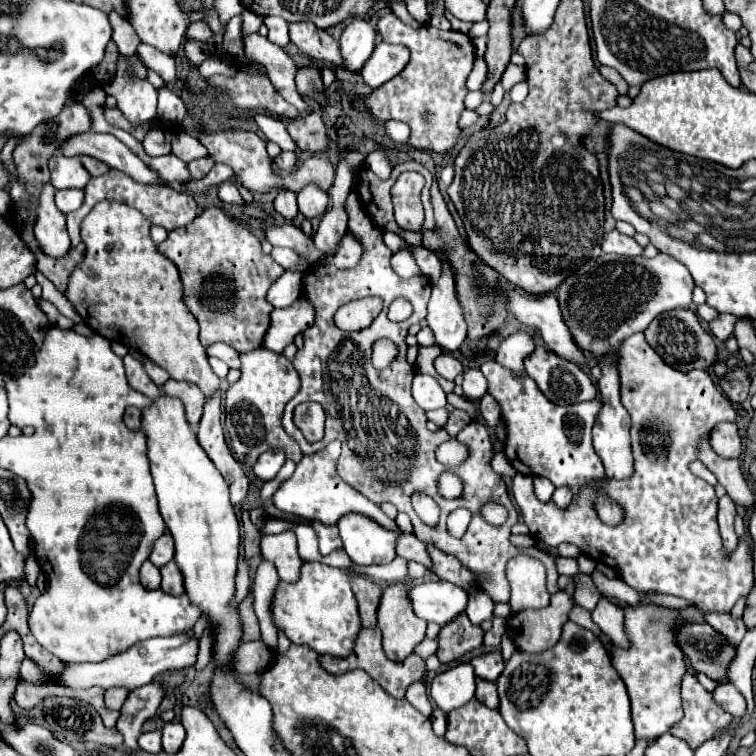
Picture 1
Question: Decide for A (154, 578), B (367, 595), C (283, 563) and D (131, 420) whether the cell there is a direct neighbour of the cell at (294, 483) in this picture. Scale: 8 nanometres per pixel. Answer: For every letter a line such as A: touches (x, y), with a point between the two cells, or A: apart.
A: apart
B: apart
C: apart
D: apart

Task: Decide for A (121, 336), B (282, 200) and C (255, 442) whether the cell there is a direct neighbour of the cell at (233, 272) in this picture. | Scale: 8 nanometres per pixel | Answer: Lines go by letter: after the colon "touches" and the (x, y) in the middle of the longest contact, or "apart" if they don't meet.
A: touches (182, 294)
B: apart
C: touches (252, 350)

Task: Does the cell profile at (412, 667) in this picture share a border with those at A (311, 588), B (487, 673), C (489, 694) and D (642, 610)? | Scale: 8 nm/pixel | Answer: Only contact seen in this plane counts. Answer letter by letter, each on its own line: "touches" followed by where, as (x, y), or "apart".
A: touches (349, 653)
B: apart
C: apart
D: apart

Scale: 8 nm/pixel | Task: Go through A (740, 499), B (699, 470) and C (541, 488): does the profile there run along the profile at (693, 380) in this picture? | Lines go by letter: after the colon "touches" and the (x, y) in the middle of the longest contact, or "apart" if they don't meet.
A: touches (700, 447)
B: touches (697, 475)
C: touches (535, 495)

